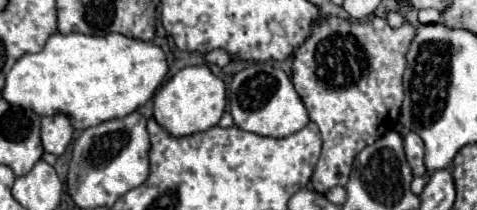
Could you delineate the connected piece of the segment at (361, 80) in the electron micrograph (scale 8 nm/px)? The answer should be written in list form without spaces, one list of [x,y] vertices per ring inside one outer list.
[[[325,16],[313,24],[309,38],[295,50],[291,80],[323,136],[323,150],[311,176],[317,192],[325,194],[333,186],[345,186],[355,154],[399,120],[405,52],[413,36],[415,26],[409,22],[391,28],[385,18],[377,16],[365,22]]]

